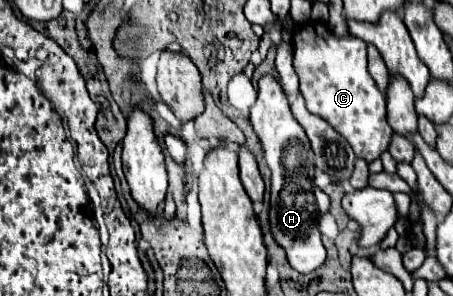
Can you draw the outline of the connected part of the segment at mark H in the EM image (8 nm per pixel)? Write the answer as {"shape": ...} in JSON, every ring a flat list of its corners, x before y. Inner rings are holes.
{"shape":[[263,75,259,79,257,103,251,107,251,125,257,133,265,161,271,169,271,199,269,199,269,227,273,239,285,249,289,265,299,273,311,273,325,261,325,247,319,233,319,207,313,193,315,163,309,139,303,127,293,119,289,111,287,97,281,85,271,77]]}

